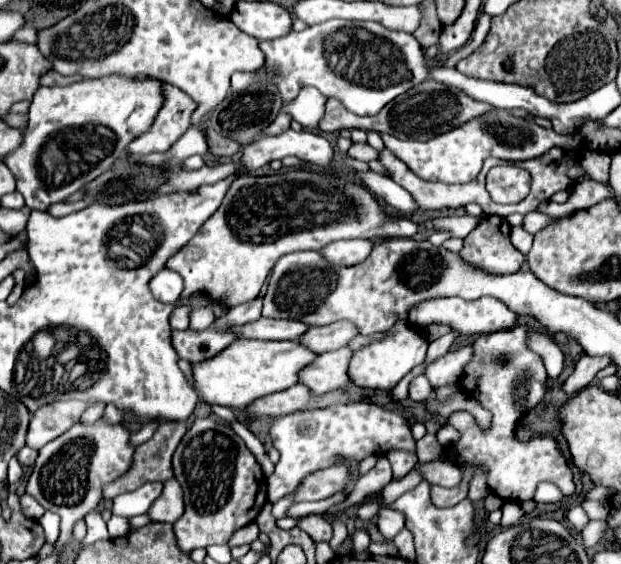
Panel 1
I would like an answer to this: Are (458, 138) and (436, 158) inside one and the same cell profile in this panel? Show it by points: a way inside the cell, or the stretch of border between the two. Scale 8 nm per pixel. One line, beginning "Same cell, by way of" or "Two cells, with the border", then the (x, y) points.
Same cell, by way of (450, 138), (444, 159)

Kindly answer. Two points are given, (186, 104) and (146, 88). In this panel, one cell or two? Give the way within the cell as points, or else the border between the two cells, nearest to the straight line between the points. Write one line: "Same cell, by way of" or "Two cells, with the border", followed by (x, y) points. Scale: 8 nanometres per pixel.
Two cells, with the border (124, 156), (128, 144), (134, 138), (147, 132), (153, 124), (154, 118), (163, 104), (163, 94), (161, 93), (163, 83)

